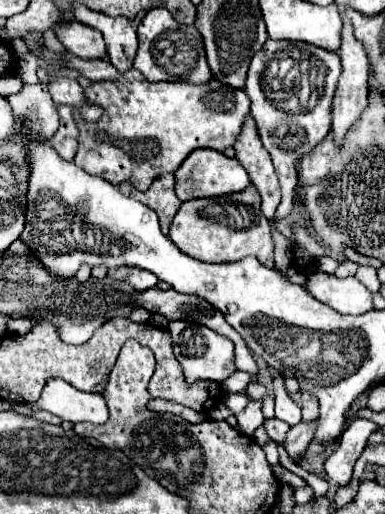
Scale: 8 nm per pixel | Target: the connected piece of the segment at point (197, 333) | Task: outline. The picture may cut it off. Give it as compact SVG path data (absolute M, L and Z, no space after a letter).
M173 320L173 322L169 322L169 332L173 336L175 358L181 362L183 374L185 374L187 380L207 378L207 380L223 382L225 378L229 378L235 372L233 342L229 338L209 330L203 324L195 324L195 322L187 322L187 320Z

